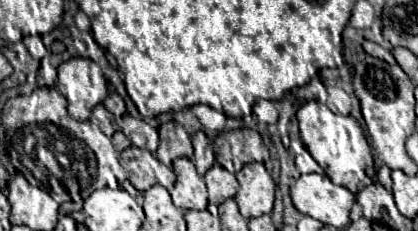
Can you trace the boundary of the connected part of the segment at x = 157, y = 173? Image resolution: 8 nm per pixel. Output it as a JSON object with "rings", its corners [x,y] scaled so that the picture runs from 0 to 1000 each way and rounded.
{"rings":[[[318,628],[304,636],[299,654],[289,654],[289,714],[304,740],[304,775],[313,784],[313,801],[333,827],[352,827],[376,792],[395,818],[409,818],[419,792],[414,732],[376,697],[352,645],[333,645]]]}

